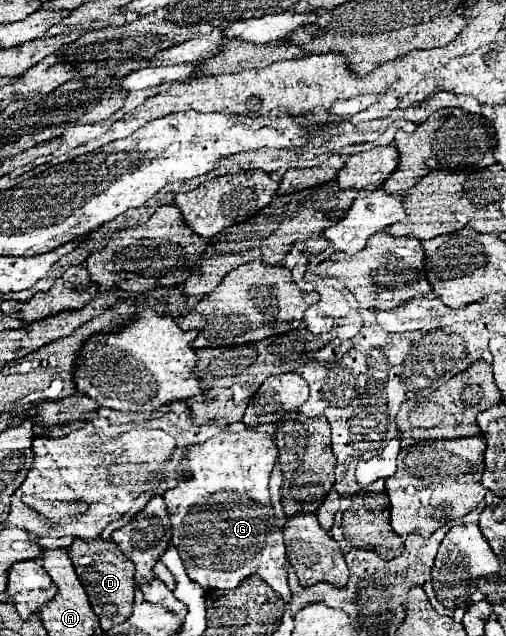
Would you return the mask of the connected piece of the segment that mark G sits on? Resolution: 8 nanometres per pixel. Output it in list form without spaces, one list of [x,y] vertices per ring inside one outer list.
[[[245,428],[243,432],[219,432],[205,444],[187,448],[187,458],[181,460],[181,466],[187,466],[193,472],[193,478],[181,480],[173,490],[167,490],[163,498],[171,514],[173,546],[179,550],[187,576],[201,588],[233,590],[249,574],[259,574],[277,594],[285,598],[285,602],[291,600],[287,586],[283,528],[279,526],[281,522],[275,518],[273,506],[269,502],[269,474],[275,460],[277,448],[271,436],[253,428]]]

